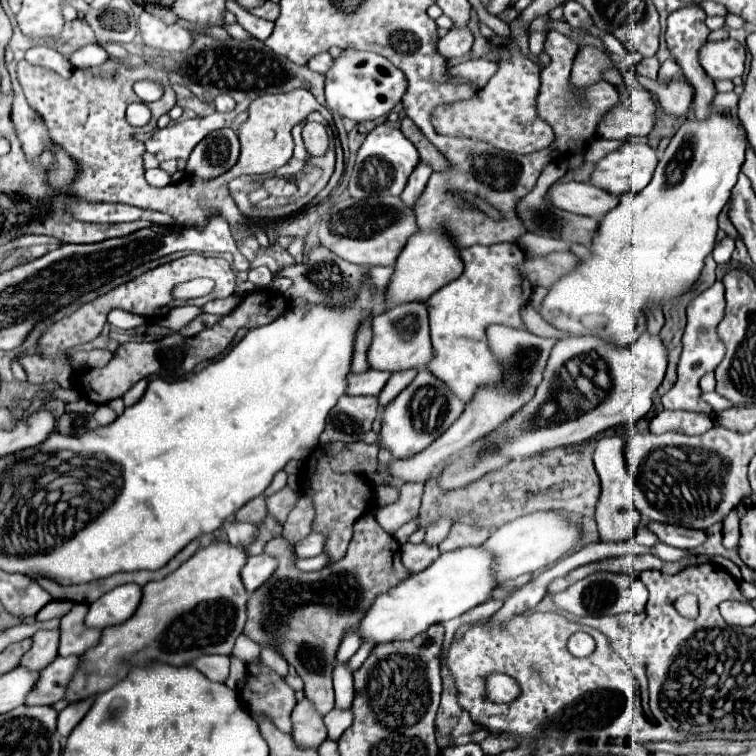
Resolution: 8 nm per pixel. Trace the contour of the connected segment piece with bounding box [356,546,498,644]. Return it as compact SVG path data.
M466 546L444 552L426 570L402 580L402 584L378 596L356 630L364 636L364 640L372 640L376 644L410 640L416 634L426 632L426 628L430 628L432 624L452 620L468 612L470 608L488 602L496 588L498 584L494 584L492 556L490 552L486 552L486 548Z

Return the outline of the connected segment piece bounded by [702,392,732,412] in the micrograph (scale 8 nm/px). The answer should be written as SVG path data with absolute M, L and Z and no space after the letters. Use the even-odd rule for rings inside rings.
M708 392L708 394L702 394L702 400L706 402L706 404L710 404L712 406L712 410L726 410L728 406L732 406L732 402L730 400L726 400L726 398L722 398L720 394L716 394L716 392Z

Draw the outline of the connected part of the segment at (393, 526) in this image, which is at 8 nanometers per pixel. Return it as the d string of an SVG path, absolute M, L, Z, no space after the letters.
M404 484L400 488L398 502L380 508L376 514L376 522L386 532L396 532L402 524L406 524L418 516L422 492L424 492L422 484Z

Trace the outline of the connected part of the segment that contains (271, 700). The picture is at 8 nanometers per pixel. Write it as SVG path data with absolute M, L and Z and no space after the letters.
M262 658L248 664L246 684L240 690L240 698L246 702L250 714L266 716L278 730L290 734L292 722L290 714L296 706L294 690L284 682L282 676L270 672Z

